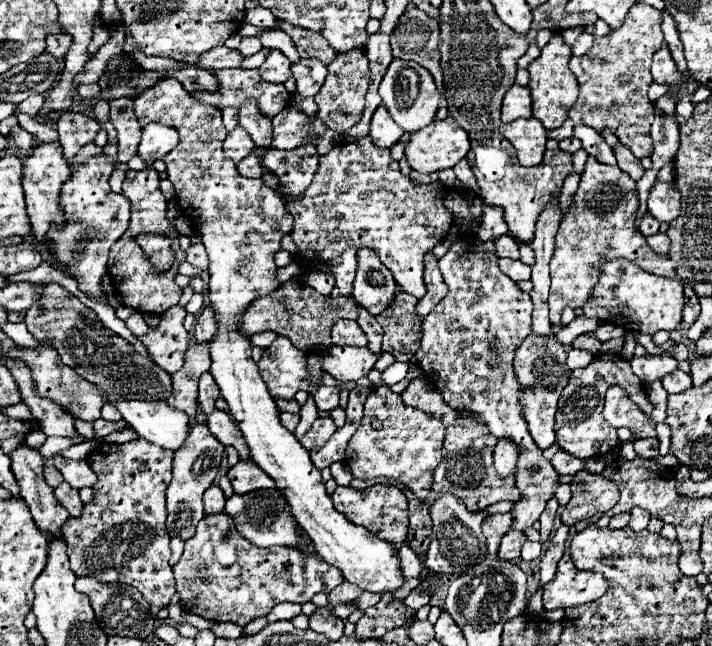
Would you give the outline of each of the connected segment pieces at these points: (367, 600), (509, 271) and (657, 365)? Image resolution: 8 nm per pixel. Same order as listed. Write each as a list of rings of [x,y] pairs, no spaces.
[[[365,591],[357,601],[355,601],[355,605],[359,607],[359,609],[367,609],[367,607],[373,607],[377,601],[381,599],[381,595],[379,593],[369,593],[369,591]]]
[[[499,259],[499,269],[501,269],[509,279],[513,279],[515,283],[525,281],[525,279],[531,279],[531,267],[525,265],[525,263],[521,263],[521,261]]]
[[[657,355],[657,357],[633,357],[631,367],[635,375],[643,381],[643,385],[651,385],[657,379],[663,379],[671,371],[677,369],[677,359],[671,355]]]

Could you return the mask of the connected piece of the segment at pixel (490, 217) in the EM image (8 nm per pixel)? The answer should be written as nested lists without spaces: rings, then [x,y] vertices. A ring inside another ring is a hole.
[[[485,205],[483,221],[481,221],[479,231],[477,231],[477,239],[479,241],[495,241],[505,233],[507,233],[507,223],[503,221],[503,211],[497,207]]]

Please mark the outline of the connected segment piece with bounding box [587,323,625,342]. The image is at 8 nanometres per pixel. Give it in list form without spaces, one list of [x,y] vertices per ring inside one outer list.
[[[601,323],[601,325],[593,333],[588,333],[593,337],[597,337],[601,342],[608,341],[609,339],[622,337],[625,334],[625,329],[613,323]]]

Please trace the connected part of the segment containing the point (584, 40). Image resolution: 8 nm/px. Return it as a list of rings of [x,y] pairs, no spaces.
[[[581,33],[579,37],[577,37],[577,41],[573,43],[573,55],[583,55],[583,53],[587,53],[589,49],[591,49],[591,45],[593,45],[593,35],[589,35],[589,33]]]

